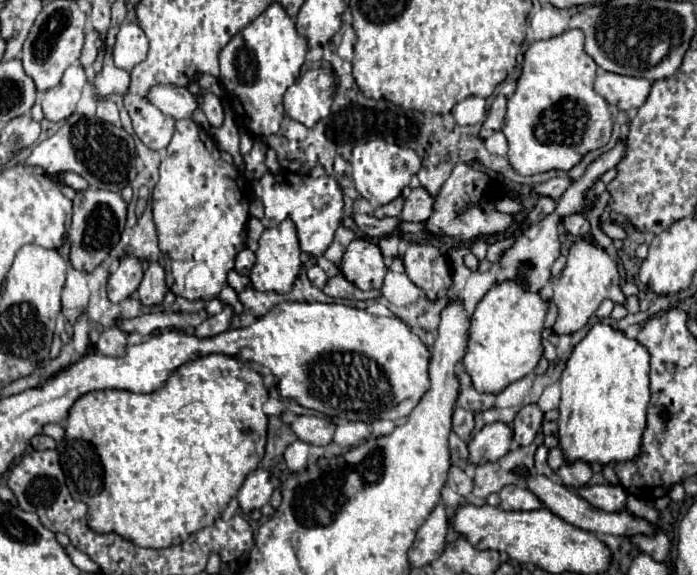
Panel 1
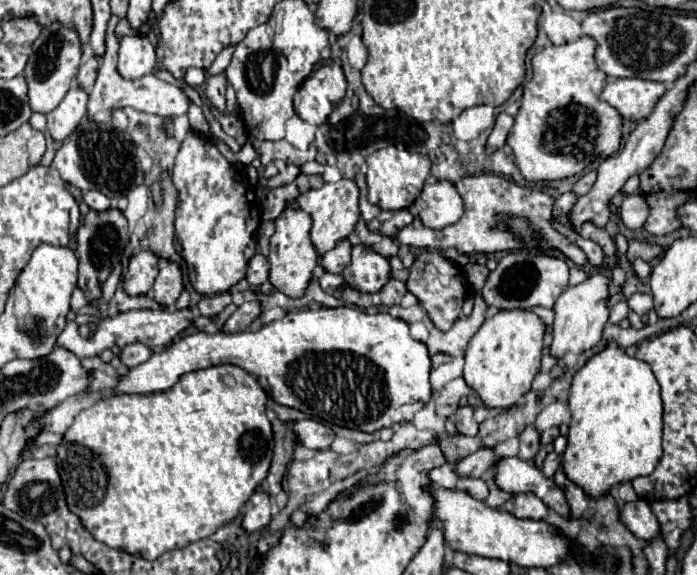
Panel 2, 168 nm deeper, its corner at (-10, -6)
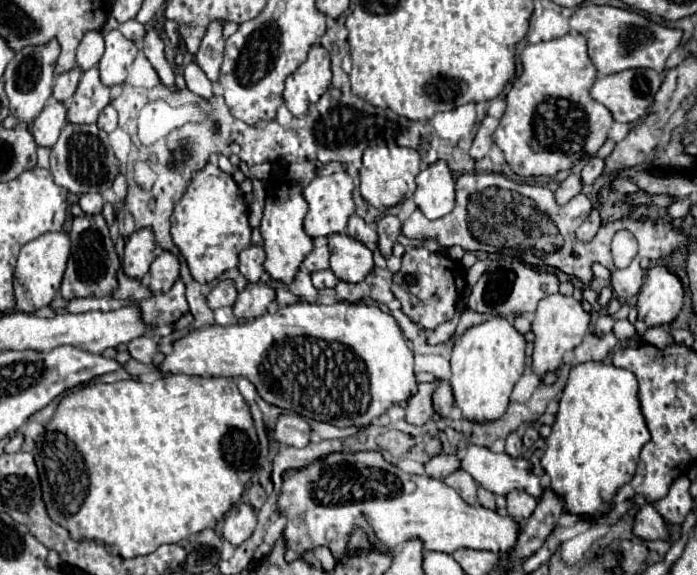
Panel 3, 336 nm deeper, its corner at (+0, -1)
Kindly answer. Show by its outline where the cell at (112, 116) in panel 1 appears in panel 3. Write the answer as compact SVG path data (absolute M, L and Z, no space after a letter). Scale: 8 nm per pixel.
M106 105L104 111L100 113L98 117L98 127L104 129L104 131L114 131L118 127L118 115L116 115L116 109L112 105Z

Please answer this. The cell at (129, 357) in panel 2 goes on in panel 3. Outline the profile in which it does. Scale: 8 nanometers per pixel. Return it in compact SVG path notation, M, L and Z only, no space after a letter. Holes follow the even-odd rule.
M136 337L126 347L128 347L128 353L130 353L132 359L146 363L146 365L152 363L154 357L156 357L156 341L150 339L150 337ZM150 355L152 355L152 359L150 359Z

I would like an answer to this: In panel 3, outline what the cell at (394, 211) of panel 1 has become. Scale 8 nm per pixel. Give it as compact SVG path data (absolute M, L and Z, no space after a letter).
M384 215L382 219L376 221L376 231L378 231L378 247L384 257L392 253L392 245L396 243L396 237L400 235L400 219L396 215Z

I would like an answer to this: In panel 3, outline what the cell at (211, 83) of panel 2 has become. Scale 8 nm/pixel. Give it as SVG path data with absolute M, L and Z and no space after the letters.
M210 23L200 51L196 53L196 63L198 67L206 73L206 77L216 83L218 81L218 71L222 65L222 51L224 51L224 39L222 39L222 23Z

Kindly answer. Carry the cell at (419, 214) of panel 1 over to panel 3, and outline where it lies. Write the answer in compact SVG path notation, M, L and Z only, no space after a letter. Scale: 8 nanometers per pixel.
M436 161L422 169L416 177L416 185L418 189L412 199L424 217L440 219L454 209L454 177L446 161Z

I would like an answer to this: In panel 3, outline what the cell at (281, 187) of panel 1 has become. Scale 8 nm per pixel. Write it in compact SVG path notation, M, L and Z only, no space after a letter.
M346 171L328 175L328 177L316 177L306 189L304 199L308 203L308 215L304 217L304 231L306 235L322 237L330 233L344 233L344 227L348 225L348 217L354 213L354 201L352 201L352 177Z

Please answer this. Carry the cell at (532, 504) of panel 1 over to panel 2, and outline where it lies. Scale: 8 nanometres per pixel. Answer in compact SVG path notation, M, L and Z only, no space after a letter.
M526 492L514 498L514 516L528 518L528 520L546 520L548 508L538 496L534 496L532 492Z

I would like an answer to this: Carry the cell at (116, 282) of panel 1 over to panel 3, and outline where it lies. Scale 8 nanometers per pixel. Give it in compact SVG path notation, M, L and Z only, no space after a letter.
M138 229L134 231L128 241L126 241L126 251L124 251L124 273L130 279L142 279L152 261L154 261L154 233L152 229Z

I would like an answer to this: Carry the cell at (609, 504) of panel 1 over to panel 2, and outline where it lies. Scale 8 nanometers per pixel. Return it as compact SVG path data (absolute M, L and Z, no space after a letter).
M644 500L638 502L628 502L622 510L622 522L628 526L628 530L642 538L642 540L652 540L660 536L660 524L650 506Z

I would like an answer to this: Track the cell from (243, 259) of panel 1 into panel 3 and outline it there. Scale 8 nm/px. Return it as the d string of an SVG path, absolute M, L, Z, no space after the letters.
M250 245L248 249L244 249L240 253L240 273L250 281L250 283L256 283L260 281L260 277L264 275L264 267L262 267L262 261L264 261L264 249L262 247L256 247L256 245Z

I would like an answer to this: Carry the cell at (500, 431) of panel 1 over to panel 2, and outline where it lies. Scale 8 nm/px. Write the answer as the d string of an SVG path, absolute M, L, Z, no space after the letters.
M480 448L474 454L462 458L456 462L454 470L458 476L470 476L470 478L480 478L486 470L490 470L496 464L496 456L488 448Z

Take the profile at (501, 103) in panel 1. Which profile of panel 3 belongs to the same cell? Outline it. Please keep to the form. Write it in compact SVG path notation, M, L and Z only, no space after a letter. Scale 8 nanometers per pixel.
M486 115L484 121L480 123L480 127L478 127L478 133L476 133L472 149L470 149L470 155L474 159L482 159L482 157L488 155L488 151L492 147L492 135L494 135L496 129L498 129L498 119Z

